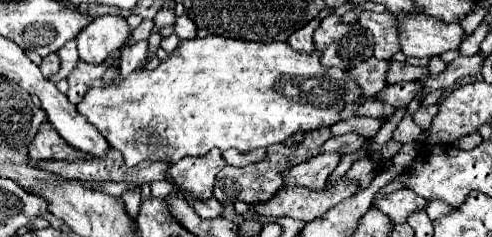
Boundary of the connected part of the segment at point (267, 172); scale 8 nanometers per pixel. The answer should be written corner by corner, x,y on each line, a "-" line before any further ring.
319,129
319,131
311,131
305,135
305,139
293,147
287,147
287,145
275,145
273,147
273,153
269,151
267,157
259,163
251,163
247,167
229,167
225,165
219,175
217,175
217,181
215,181
215,191
213,191
213,197
223,203
223,205
229,205
229,203
235,203
235,201
243,201
243,203
257,203
257,201
267,201
271,199
279,187
283,187
283,171
285,171
285,165
297,165
297,163
303,163
303,161
309,161
311,157
315,157
319,151
321,151
321,145
333,137
331,135
331,129

